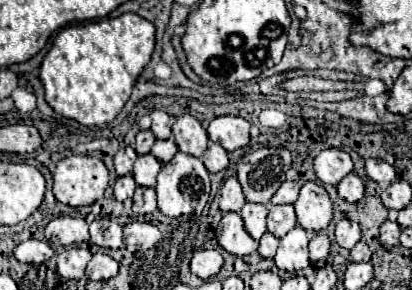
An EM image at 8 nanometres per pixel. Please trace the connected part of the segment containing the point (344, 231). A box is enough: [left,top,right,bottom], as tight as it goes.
[335,219,361,249]

